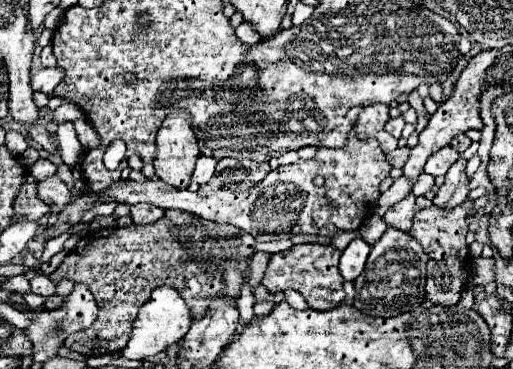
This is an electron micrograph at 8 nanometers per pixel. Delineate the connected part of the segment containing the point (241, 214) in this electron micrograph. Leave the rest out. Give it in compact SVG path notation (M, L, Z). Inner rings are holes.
M369 105L361 111L361 121L349 133L347 145L341 149L325 149L319 147L313 159L299 159L293 165L277 167L267 173L261 185L255 185L249 191L215 191L209 197L201 197L189 189L173 189L165 185L165 181L147 181L147 183L115 183L113 187L101 193L103 199L115 199L119 203L135 205L141 201L153 203L163 209L179 209L193 215L199 215L207 221L215 221L219 225L235 225L257 241L273 239L273 233L311 233L311 235L333 235L339 229L357 229L377 207L377 199L381 195L379 183L389 175L391 165L385 159L385 153L375 139L389 119L389 105ZM357 133L365 133L367 139L357 139ZM323 175L325 185L317 187L313 177Z

